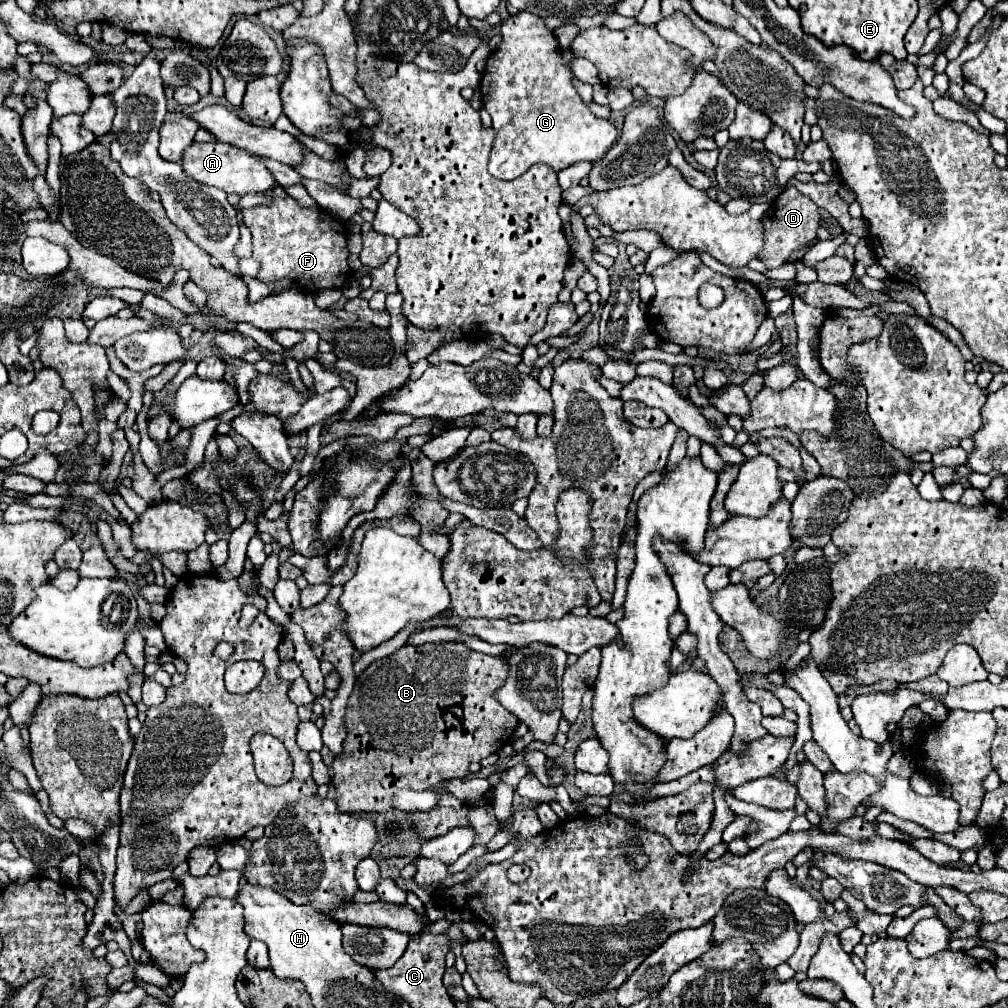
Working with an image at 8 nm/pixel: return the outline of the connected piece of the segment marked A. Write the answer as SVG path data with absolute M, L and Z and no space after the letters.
M195 142L191 144L183 154L183 170L187 176L195 178L201 184L215 186L223 192L235 192L239 196L249 192L265 192L275 188L275 178L265 166L265 160L261 156L243 152L235 146L229 146L225 142Z

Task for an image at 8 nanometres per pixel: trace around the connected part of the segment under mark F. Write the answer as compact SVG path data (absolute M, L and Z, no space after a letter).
M283 188L273 190L273 204L271 206L255 206L249 210L241 210L243 222L253 234L253 256L261 264L261 282L275 282L281 278L291 278L303 292L317 294L327 288L343 288L351 278L351 268L347 264L347 230L341 220L331 216L323 210L301 208L297 200L285 194Z

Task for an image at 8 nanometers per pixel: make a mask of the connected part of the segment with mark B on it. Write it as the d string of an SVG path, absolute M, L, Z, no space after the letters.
M441 642L441 644L423 644L423 646L403 646L399 648L395 654L381 658L377 662L373 662L355 682L353 694L349 696L347 702L347 712L345 712L345 728L347 728L347 736L343 740L343 752L339 756L335 756L331 770L333 770L333 786L335 786L335 802L337 808L345 814L385 814L393 808L393 796L395 792L409 788L409 790L429 790L429 788L441 788L445 786L447 780L453 778L465 778L469 774L469 764L471 762L481 762L483 758L487 758L489 754L497 752L515 732L519 720L515 720L515 716L511 716L511 712L507 712L499 702L495 702L493 692L497 690L497 686L501 686L501 682L507 678L507 664L497 658L497 656L487 656L475 650L469 650L465 644L461 642Z

